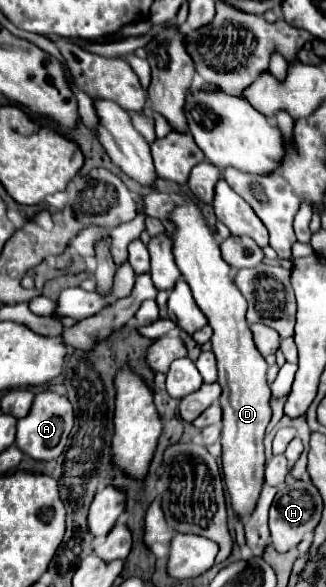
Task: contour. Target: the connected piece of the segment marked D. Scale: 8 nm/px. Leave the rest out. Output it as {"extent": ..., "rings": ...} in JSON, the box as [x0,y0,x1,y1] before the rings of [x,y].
{"extent":[167,193,273,519],"rings":[[[177,193],[175,211],[169,213],[167,219],[171,219],[175,225],[175,233],[169,235],[169,239],[173,241],[175,263],[181,269],[185,281],[193,291],[193,297],[199,309],[205,313],[213,329],[211,345],[213,345],[213,353],[217,357],[217,369],[219,369],[217,383],[223,387],[223,393],[219,397],[219,403],[223,409],[223,429],[221,429],[223,481],[229,491],[231,507],[235,515],[239,519],[245,519],[255,511],[259,493],[265,483],[263,437],[273,415],[269,407],[271,389],[265,377],[269,365],[265,363],[261,353],[257,353],[249,323],[245,321],[247,301],[235,287],[231,277],[231,267],[223,261],[219,251],[219,241],[213,237],[211,227],[201,215],[201,209],[195,203],[195,199],[191,199],[187,193]]]}

